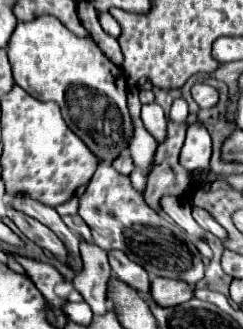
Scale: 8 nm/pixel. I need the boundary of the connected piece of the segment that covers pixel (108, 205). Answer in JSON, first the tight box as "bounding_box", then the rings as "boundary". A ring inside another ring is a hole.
{"bounding_box":[80,164,204,286],"boundary":[[[110,164],[98,166],[88,188],[80,196],[80,218],[90,226],[92,240],[106,252],[122,250],[132,262],[140,264],[150,278],[164,276],[184,280],[194,286],[204,276],[202,256],[196,242],[180,230],[172,220],[166,220],[152,210],[144,198],[132,188],[130,178],[118,174]]]}

